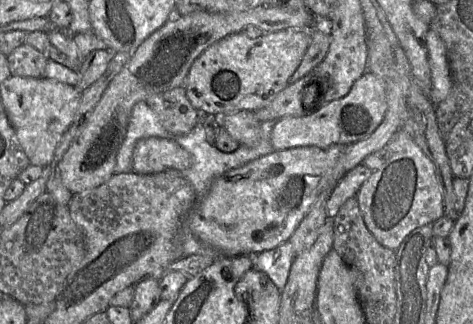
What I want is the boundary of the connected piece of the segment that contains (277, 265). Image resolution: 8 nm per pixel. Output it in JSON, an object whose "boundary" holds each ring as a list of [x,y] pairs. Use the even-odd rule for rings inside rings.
{"boundary":[[[286,241],[273,249],[250,256],[253,267],[264,272],[279,291],[282,291],[288,281],[295,257],[291,243]]]}

